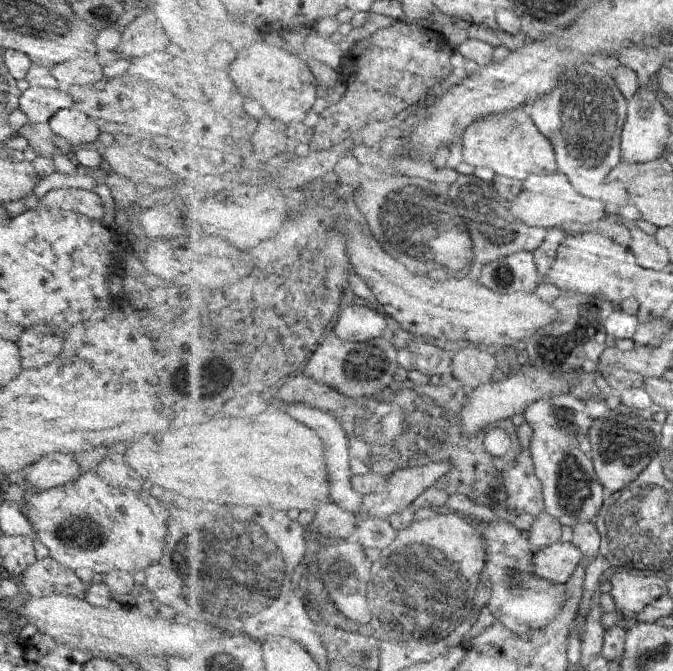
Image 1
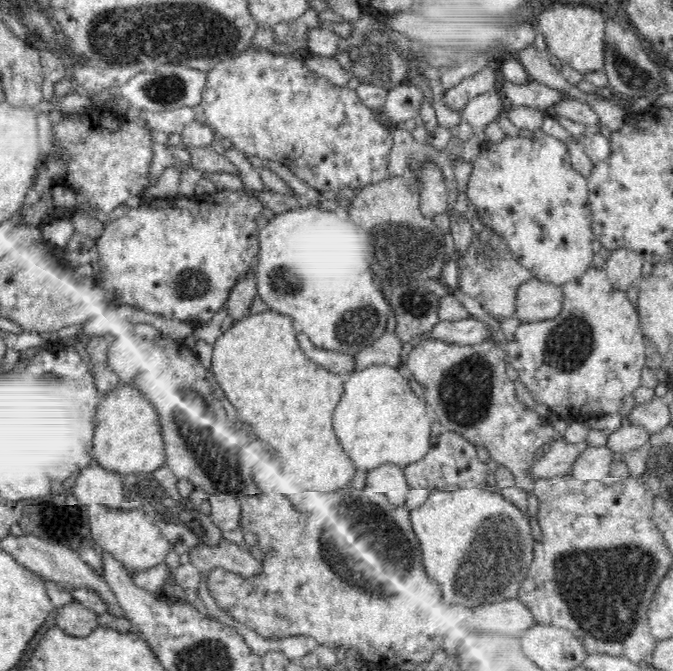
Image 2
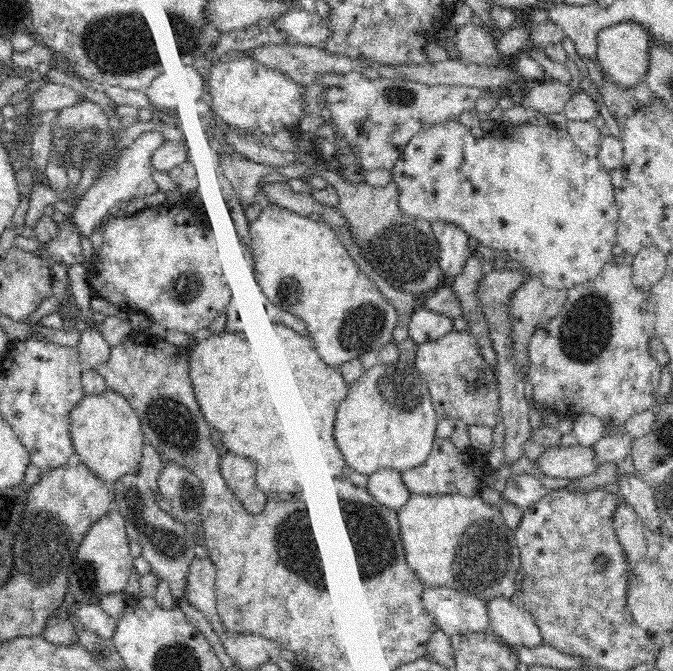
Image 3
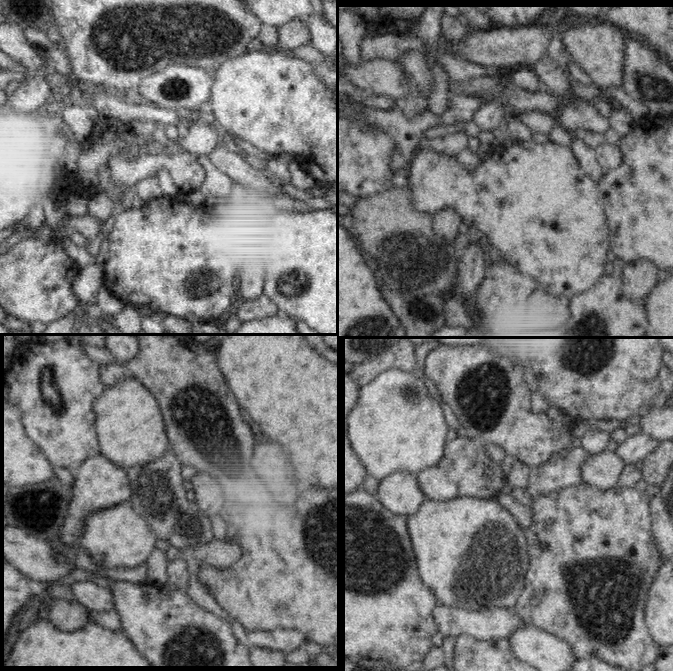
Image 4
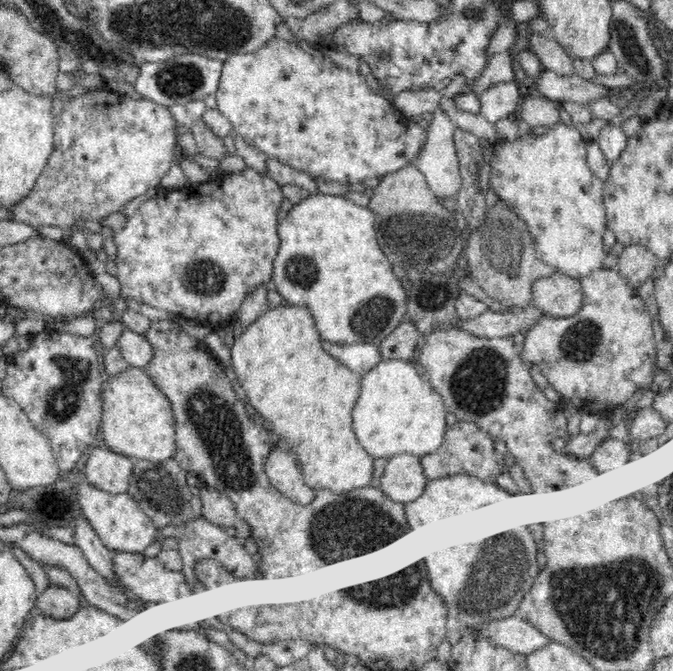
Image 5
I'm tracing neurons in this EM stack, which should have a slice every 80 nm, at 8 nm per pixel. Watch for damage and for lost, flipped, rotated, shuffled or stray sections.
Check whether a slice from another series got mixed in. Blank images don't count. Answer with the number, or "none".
1

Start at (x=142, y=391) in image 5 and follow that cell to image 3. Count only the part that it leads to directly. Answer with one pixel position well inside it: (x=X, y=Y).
(x=105, y=430)

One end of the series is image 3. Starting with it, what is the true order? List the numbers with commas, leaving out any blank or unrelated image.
3, 4, 2, 5

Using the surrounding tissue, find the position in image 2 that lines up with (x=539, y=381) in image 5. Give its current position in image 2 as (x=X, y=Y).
(x=529, y=389)

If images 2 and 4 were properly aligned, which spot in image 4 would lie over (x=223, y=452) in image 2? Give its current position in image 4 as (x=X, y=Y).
(x=230, y=444)

